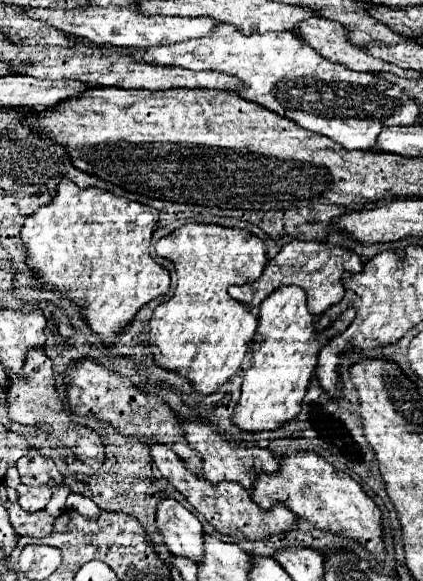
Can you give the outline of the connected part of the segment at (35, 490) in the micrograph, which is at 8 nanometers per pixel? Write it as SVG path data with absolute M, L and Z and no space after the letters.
M18 485L16 491L20 497L20 507L30 513L44 509L52 497L52 487L48 485Z

